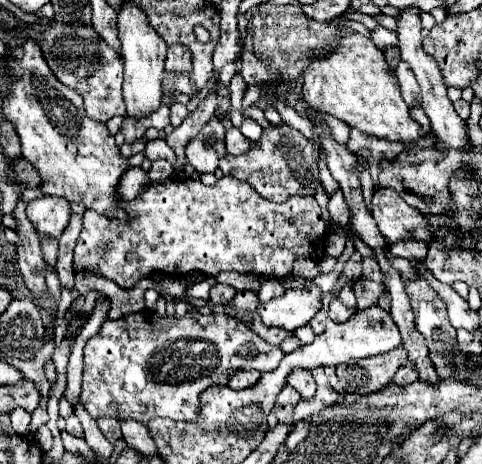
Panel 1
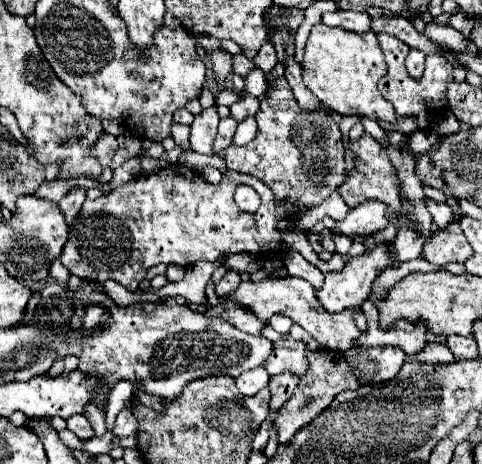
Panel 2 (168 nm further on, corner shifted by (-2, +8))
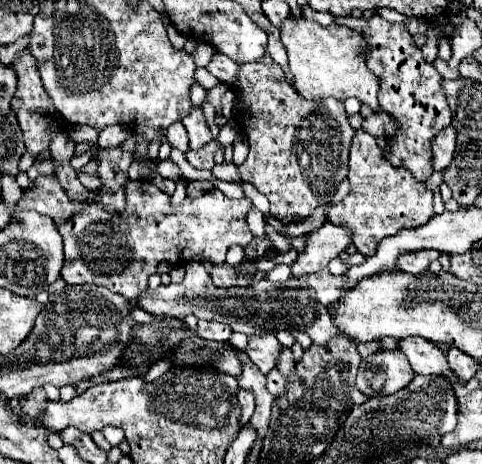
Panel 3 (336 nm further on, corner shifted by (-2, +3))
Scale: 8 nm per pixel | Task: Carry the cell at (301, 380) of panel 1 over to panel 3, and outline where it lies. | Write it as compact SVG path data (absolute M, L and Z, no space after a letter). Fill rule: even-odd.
M268 333L268 335L262 335L262 337L250 337L246 353L248 353L250 361L264 375L268 375L276 367L278 359L280 359L282 345L280 345L280 341L272 333ZM264 339L266 339L266 343L264 343Z

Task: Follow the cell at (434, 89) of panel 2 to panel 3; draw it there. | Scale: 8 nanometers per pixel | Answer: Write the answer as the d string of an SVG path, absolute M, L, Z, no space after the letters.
M375 16L370 19L370 25L364 29L363 35L372 47L368 65L382 81L382 89L378 93L380 109L392 115L400 125L400 131L390 139L392 151L384 153L384 157L392 165L410 169L418 181L424 181L428 175L432 175L430 143L452 121L448 101L442 93L444 79L434 65L420 57L420 49L402 23L390 23L381 16Z

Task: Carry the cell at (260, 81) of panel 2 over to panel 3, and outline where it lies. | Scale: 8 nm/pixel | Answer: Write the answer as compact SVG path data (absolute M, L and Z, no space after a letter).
M196 69L196 77L198 77L198 83L204 87L204 89L212 89L212 87L216 87L216 85L222 85L208 69Z

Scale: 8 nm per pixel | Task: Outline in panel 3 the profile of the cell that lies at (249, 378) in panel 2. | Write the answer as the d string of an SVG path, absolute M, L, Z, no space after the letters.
M238 389L238 403L242 407L242 417L240 423L246 425L254 413L254 393L248 389Z

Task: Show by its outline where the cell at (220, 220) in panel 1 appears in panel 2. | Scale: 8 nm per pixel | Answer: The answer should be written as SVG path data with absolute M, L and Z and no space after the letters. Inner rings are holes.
M174 164L154 174L142 174L98 200L86 200L70 224L60 262L78 278L94 282L114 280L136 292L146 278L146 270L156 264L186 268L200 260L218 260L224 254L274 254L282 240L274 224L292 216L292 204L276 206L270 188L254 176L230 170L220 184L210 184L198 172ZM240 184L252 186L262 200L254 214L242 212L234 202L234 190Z

